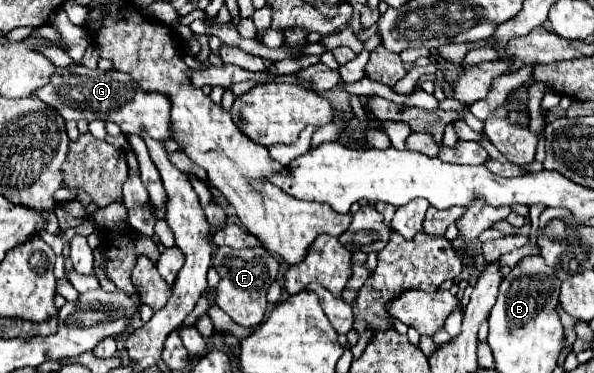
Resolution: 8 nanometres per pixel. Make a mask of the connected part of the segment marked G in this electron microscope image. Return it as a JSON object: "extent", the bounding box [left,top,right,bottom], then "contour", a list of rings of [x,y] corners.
{"extent":[36,65,170,141],"contour":[[[72,65],[68,69],[58,69],[54,81],[36,91],[36,97],[54,107],[66,121],[94,121],[112,119],[120,125],[124,135],[140,135],[142,129],[154,139],[168,141],[170,137],[170,99],[160,93],[142,93],[134,79],[122,71],[102,71],[86,69],[82,65]]]}

